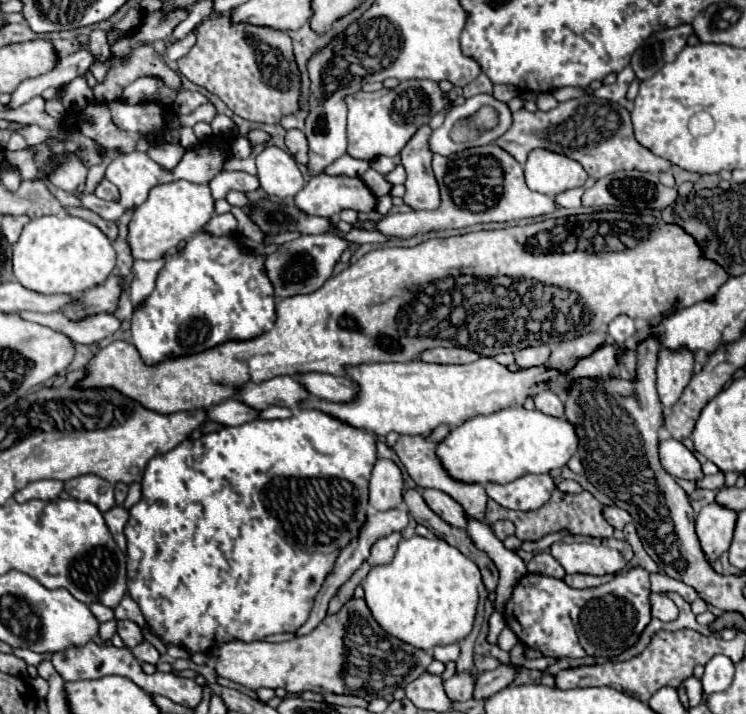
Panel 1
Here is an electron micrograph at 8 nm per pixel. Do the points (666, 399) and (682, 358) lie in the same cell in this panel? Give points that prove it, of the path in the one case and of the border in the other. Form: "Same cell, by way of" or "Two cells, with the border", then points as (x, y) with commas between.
Same cell, by way of (677, 388)

